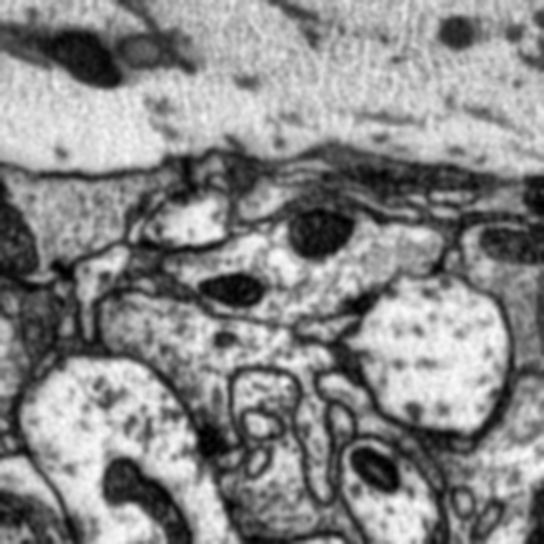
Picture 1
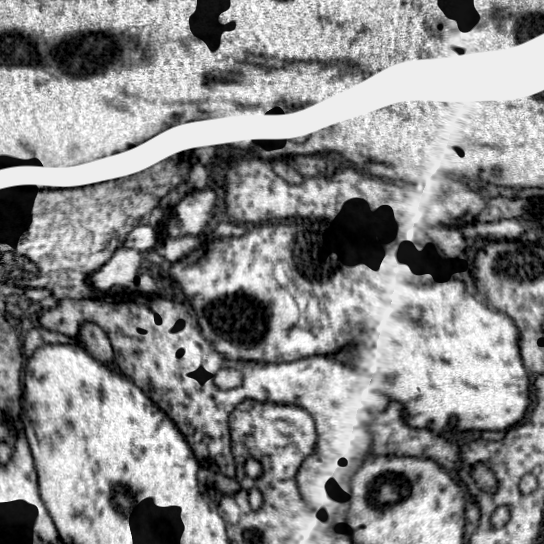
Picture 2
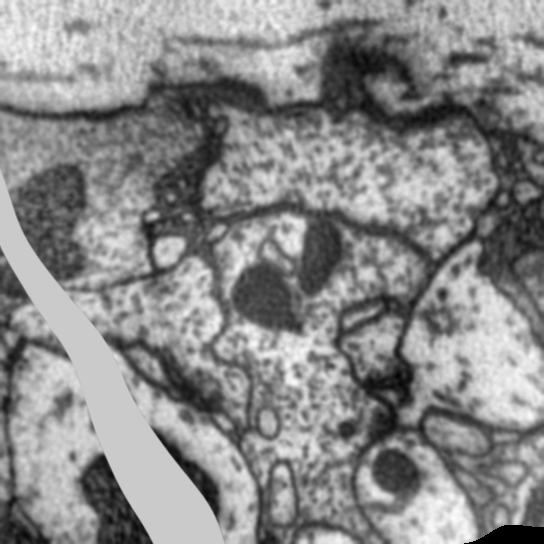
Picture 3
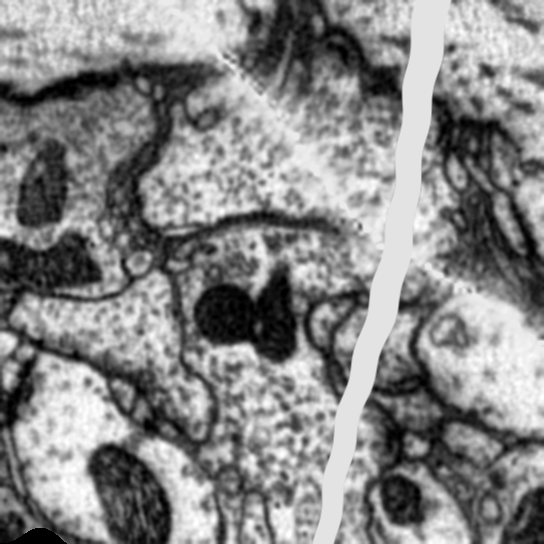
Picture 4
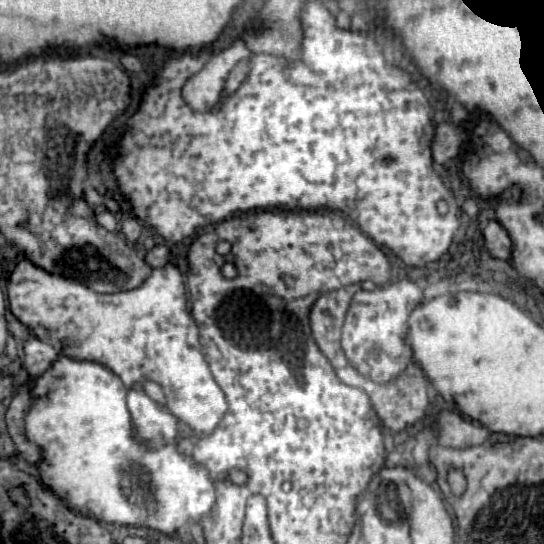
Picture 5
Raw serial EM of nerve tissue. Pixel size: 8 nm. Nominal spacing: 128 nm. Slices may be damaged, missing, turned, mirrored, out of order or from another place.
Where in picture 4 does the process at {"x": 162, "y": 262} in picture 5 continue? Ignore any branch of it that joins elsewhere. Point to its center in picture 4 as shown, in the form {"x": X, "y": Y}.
{"x": 140, "y": 263}

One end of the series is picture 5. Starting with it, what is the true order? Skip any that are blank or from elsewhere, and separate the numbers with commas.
5, 4, 3, 2, 1

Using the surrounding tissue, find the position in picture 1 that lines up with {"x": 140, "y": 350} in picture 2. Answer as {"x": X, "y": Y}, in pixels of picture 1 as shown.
{"x": 140, "y": 331}

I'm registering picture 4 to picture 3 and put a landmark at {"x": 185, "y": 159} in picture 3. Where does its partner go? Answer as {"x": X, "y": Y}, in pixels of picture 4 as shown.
{"x": 149, "y": 170}

